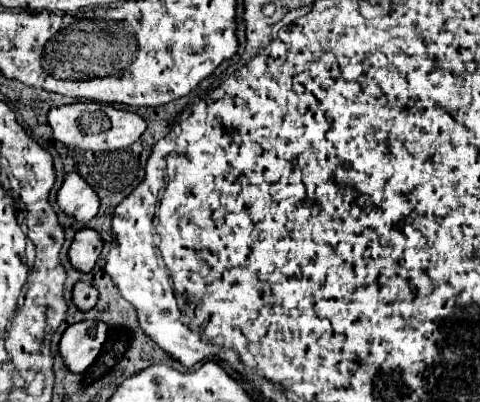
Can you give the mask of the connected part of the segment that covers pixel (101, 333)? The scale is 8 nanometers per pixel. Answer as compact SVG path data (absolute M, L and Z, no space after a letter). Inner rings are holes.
M84 320L66 328L60 340L60 352L72 372L84 372L100 354L106 342L108 326L102 320Z

